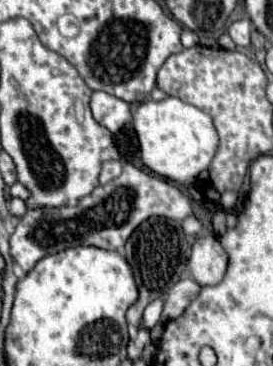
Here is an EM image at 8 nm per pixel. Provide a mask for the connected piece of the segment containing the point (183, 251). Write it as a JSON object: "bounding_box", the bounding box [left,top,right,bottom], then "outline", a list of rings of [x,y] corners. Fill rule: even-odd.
{"bounding_box":[123,216,189,326],"outline":[[[153,216],[153,218],[147,218],[147,222],[139,224],[139,228],[127,240],[127,246],[125,246],[125,252],[123,252],[131,270],[133,270],[137,288],[139,288],[137,302],[127,310],[127,322],[129,324],[139,326],[145,306],[151,300],[155,300],[163,294],[159,288],[169,288],[181,278],[181,274],[187,266],[185,264],[187,262],[187,252],[189,252],[189,238],[183,232],[181,222],[171,220],[171,218]],[[155,262],[167,262],[167,264],[155,264]]]}

